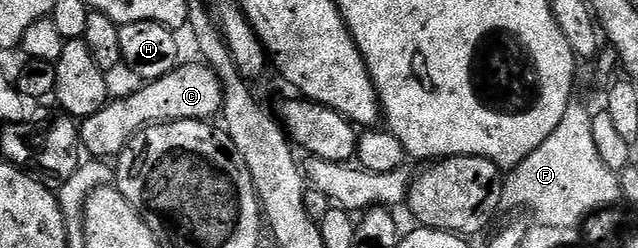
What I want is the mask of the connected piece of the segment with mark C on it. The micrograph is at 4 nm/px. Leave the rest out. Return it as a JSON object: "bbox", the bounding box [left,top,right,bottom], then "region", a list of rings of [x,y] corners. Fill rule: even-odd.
{"bbox":[80,63,222,159],"region":[[[201,63],[179,64],[168,75],[155,81],[147,81],[135,93],[127,97],[115,96],[106,102],[96,115],[81,118],[80,145],[91,158],[114,159],[126,148],[135,133],[148,125],[166,125],[170,121],[210,121],[222,111],[220,79],[210,68]]]}

